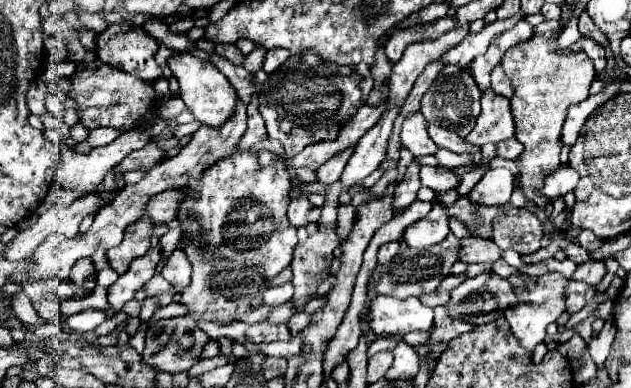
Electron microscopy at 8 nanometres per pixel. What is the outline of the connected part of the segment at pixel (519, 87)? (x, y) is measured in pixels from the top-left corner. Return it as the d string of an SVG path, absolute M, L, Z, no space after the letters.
M544 20L534 28L534 36L524 42L524 52L520 46L514 46L504 54L502 68L512 82L514 94L510 98L510 110L516 124L516 140L524 144L524 152L516 160L518 166L518 184L524 192L524 198L546 210L550 204L538 190L544 178L560 166L560 150L562 150L562 124L566 118L566 110L570 104L578 104L588 98L588 88L594 80L594 66L584 52L556 52L556 20Z

